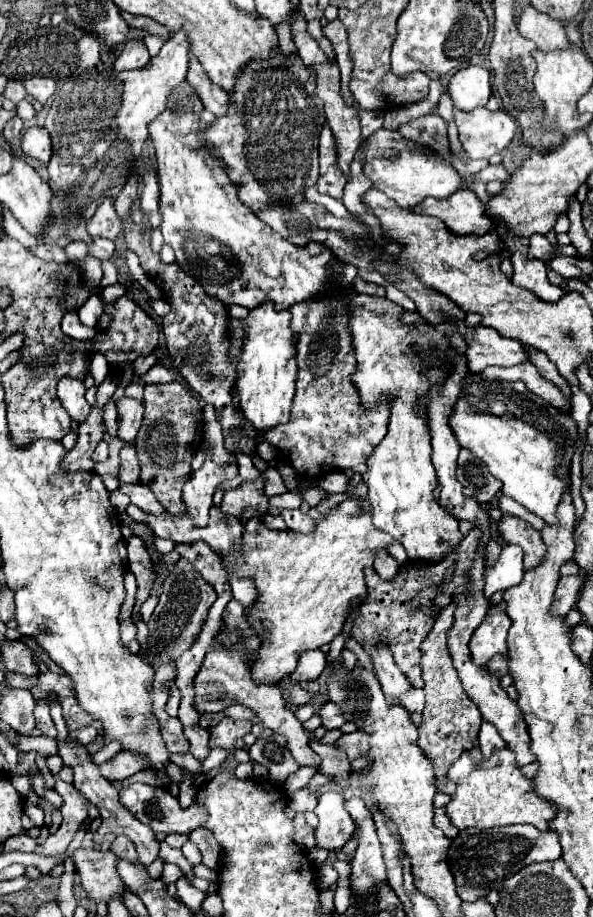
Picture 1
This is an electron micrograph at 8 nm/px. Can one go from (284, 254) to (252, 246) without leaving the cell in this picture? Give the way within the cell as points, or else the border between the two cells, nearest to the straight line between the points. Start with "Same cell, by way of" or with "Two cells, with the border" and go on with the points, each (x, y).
Same cell, by way of (269, 240)

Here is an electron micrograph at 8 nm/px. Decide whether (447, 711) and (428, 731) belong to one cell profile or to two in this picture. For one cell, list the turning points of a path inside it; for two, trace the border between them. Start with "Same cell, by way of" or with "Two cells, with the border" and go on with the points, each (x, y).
Same cell, by way of (436, 721)

